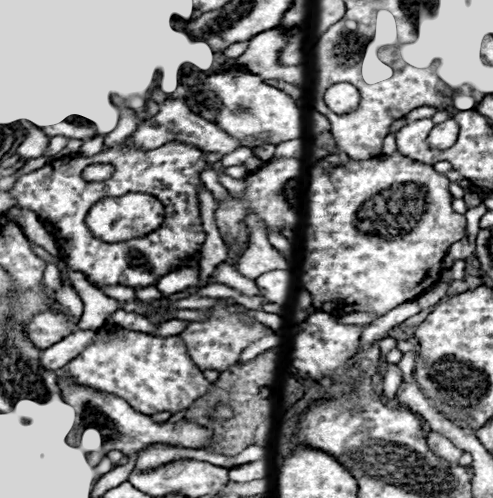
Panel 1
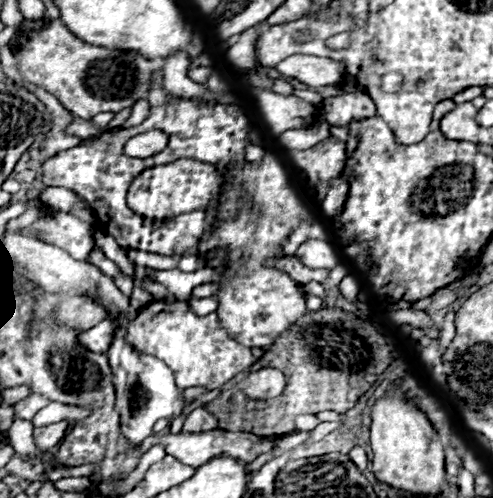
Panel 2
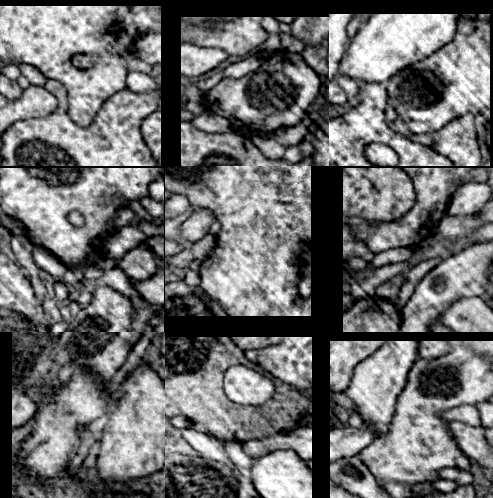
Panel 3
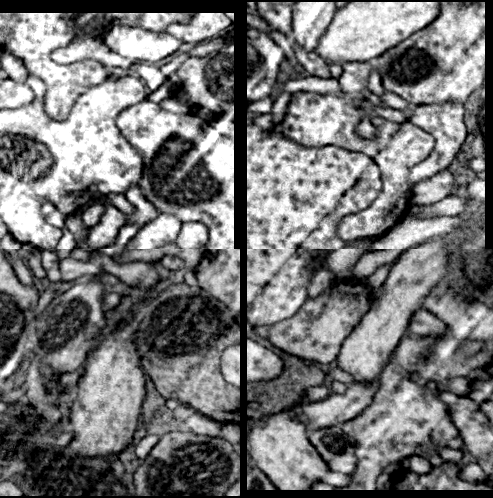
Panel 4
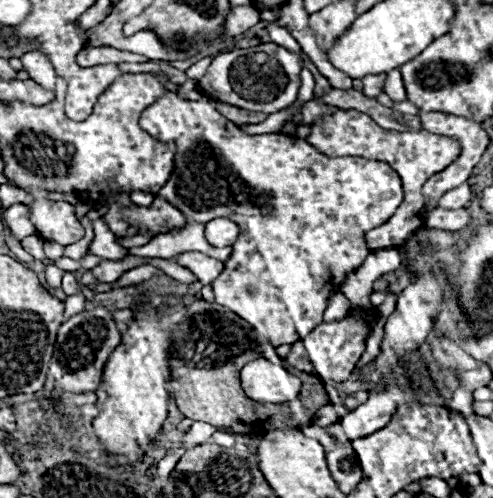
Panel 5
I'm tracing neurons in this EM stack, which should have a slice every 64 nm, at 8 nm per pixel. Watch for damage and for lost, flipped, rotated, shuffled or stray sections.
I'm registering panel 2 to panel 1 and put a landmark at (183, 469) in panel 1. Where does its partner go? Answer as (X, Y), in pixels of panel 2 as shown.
(226, 441)

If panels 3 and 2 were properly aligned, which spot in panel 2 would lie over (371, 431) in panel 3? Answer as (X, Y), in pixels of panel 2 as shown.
(147, 429)

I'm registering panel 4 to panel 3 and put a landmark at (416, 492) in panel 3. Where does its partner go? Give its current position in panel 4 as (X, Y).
(401, 464)

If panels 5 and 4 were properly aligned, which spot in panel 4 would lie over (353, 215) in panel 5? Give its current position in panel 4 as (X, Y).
(332, 205)

